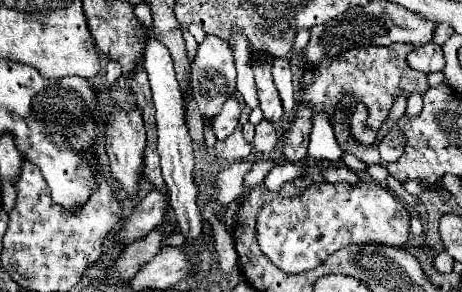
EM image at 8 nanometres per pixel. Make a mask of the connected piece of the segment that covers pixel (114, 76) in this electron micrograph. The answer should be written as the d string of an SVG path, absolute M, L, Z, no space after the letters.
M107 61L107 67L105 67L105 79L109 85L117 85L121 77L121 65L117 61Z

